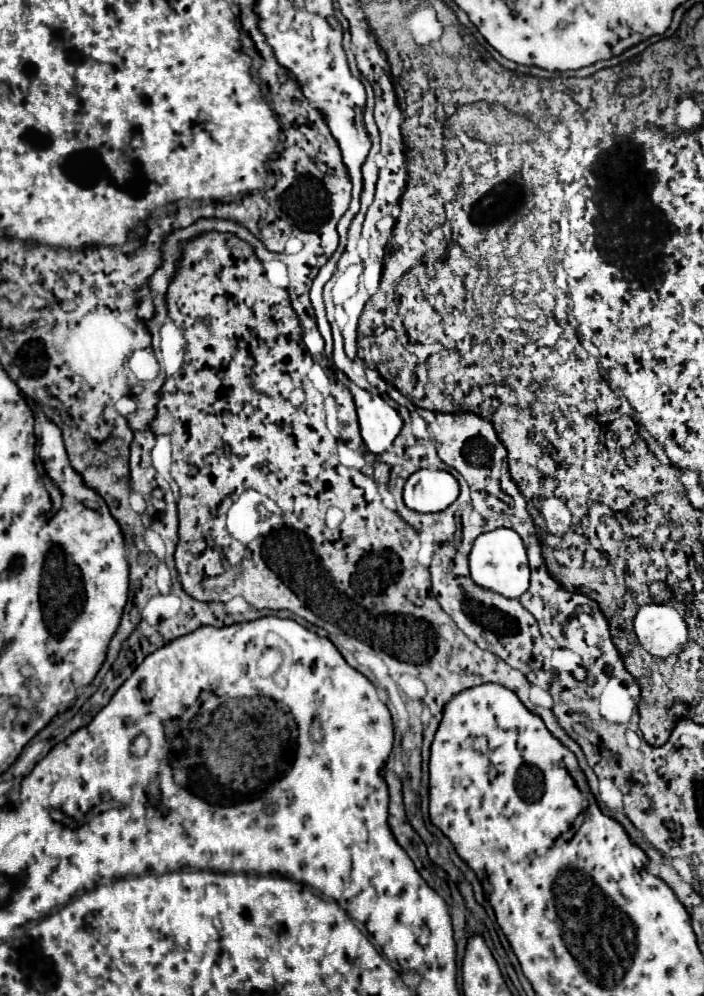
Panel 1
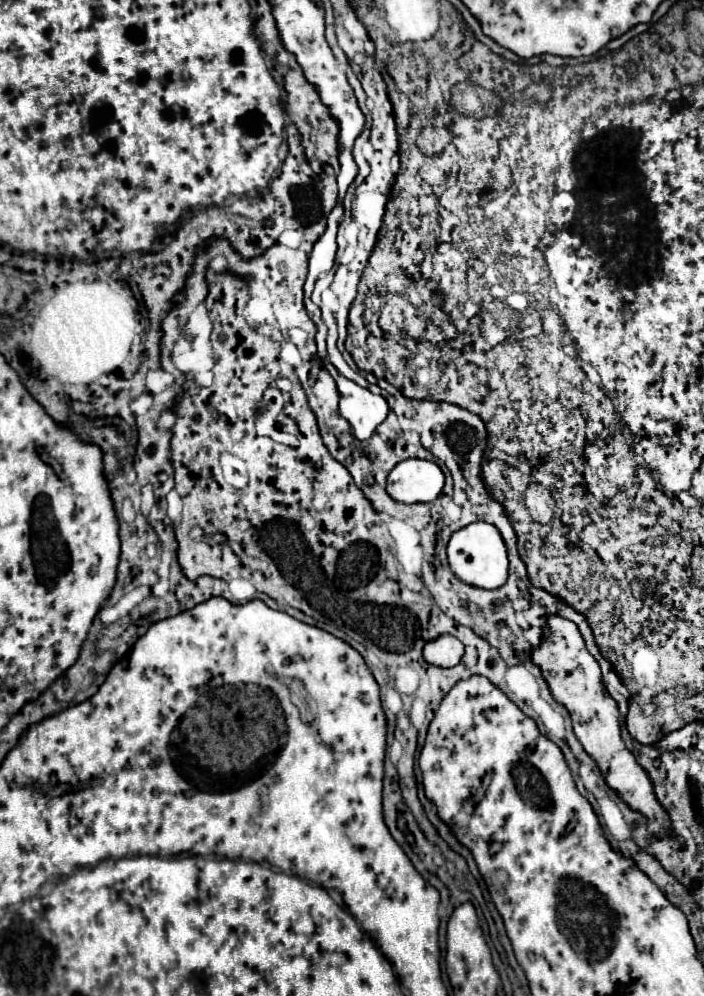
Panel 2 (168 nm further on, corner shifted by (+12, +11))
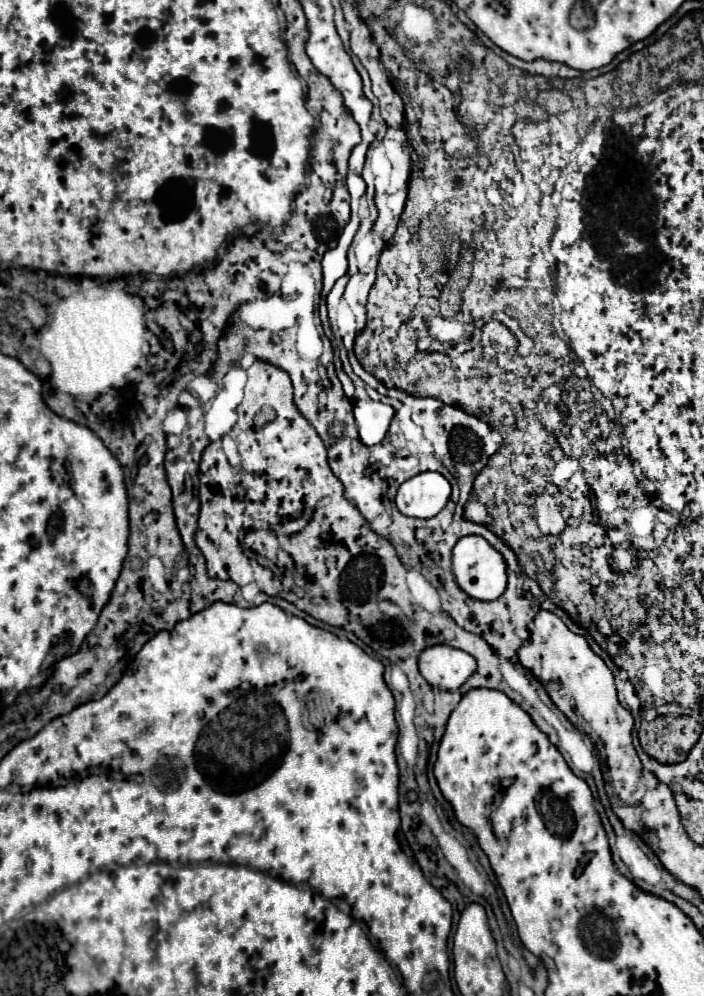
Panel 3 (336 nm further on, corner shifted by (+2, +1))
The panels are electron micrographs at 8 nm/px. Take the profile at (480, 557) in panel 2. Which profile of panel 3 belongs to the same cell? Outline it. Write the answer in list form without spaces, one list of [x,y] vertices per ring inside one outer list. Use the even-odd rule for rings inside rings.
[[[480,535],[462,537],[452,549],[452,571],[456,575],[458,587],[472,599],[494,601],[506,589],[506,561],[502,555]]]

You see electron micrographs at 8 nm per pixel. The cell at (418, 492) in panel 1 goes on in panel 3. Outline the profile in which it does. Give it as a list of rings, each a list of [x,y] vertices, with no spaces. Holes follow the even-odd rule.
[[[420,473],[404,481],[396,495],[396,507],[402,515],[430,519],[444,509],[450,497],[450,483],[440,473]]]

